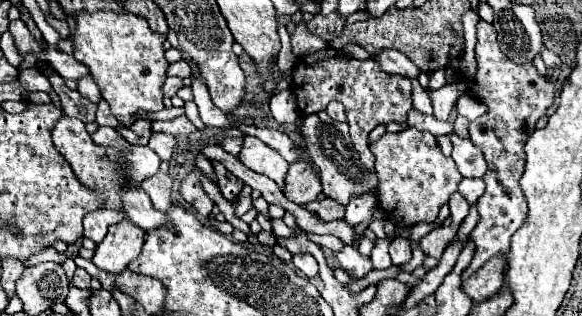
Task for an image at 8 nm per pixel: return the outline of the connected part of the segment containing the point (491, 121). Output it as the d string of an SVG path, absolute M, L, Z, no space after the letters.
M483 19L477 23L475 59L477 59L477 75L469 79L459 71L457 79L459 83L463 81L467 85L467 91L487 107L487 113L469 125L469 137L485 153L489 169L483 175L487 189L477 203L481 219L469 237L475 245L475 255L467 271L463 271L463 281L471 277L491 257L507 255L513 233L525 223L527 201L519 185L519 177L525 167L523 147L527 135L531 135L531 131L535 129L537 119L545 115L545 111L555 99L555 83L549 81L549 77L539 75L533 63L519 65L507 59L507 55L503 55L499 49L493 25Z

